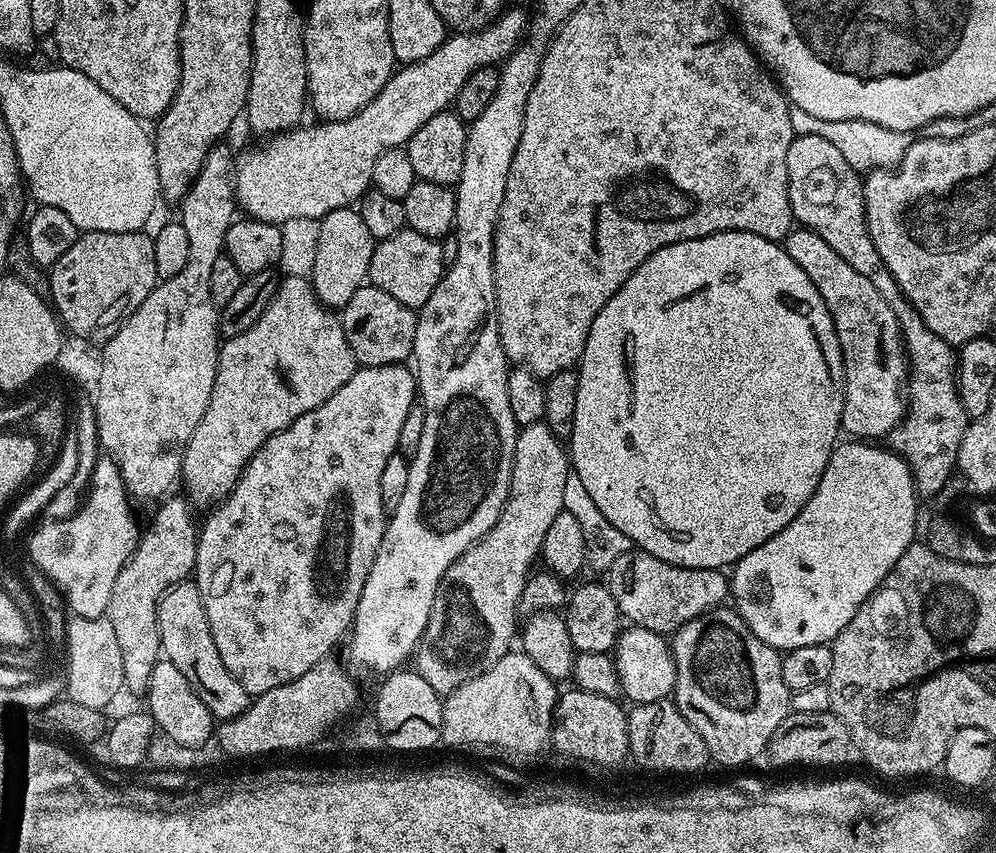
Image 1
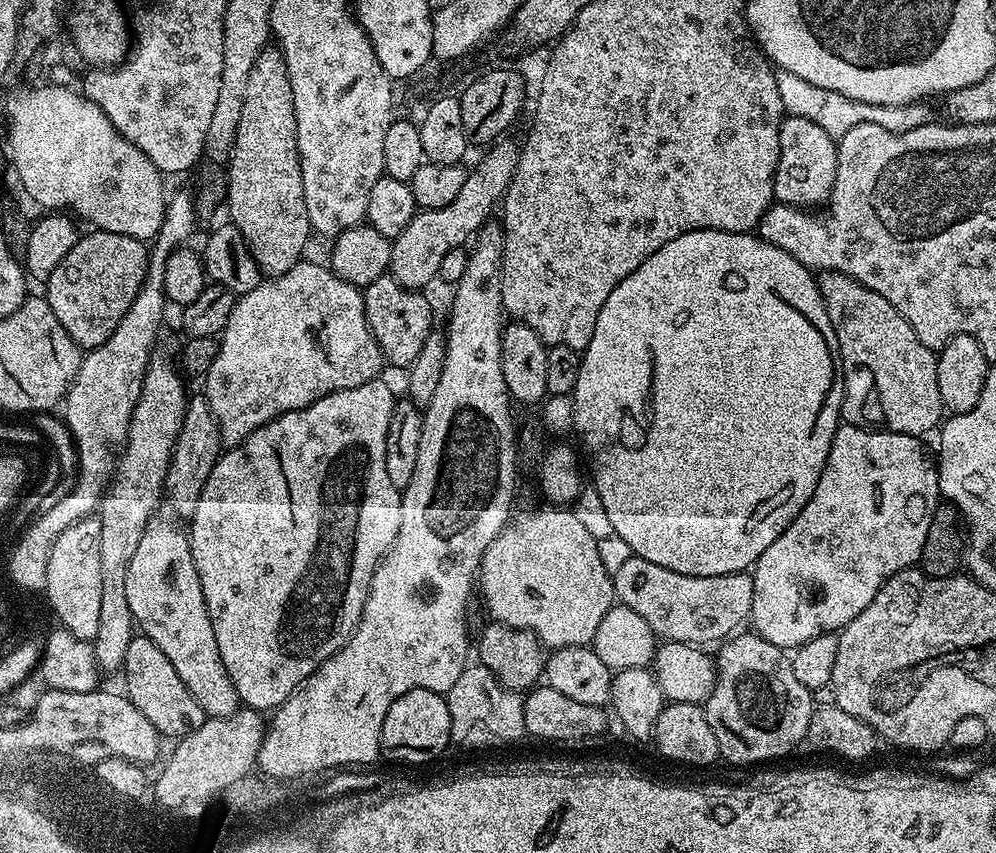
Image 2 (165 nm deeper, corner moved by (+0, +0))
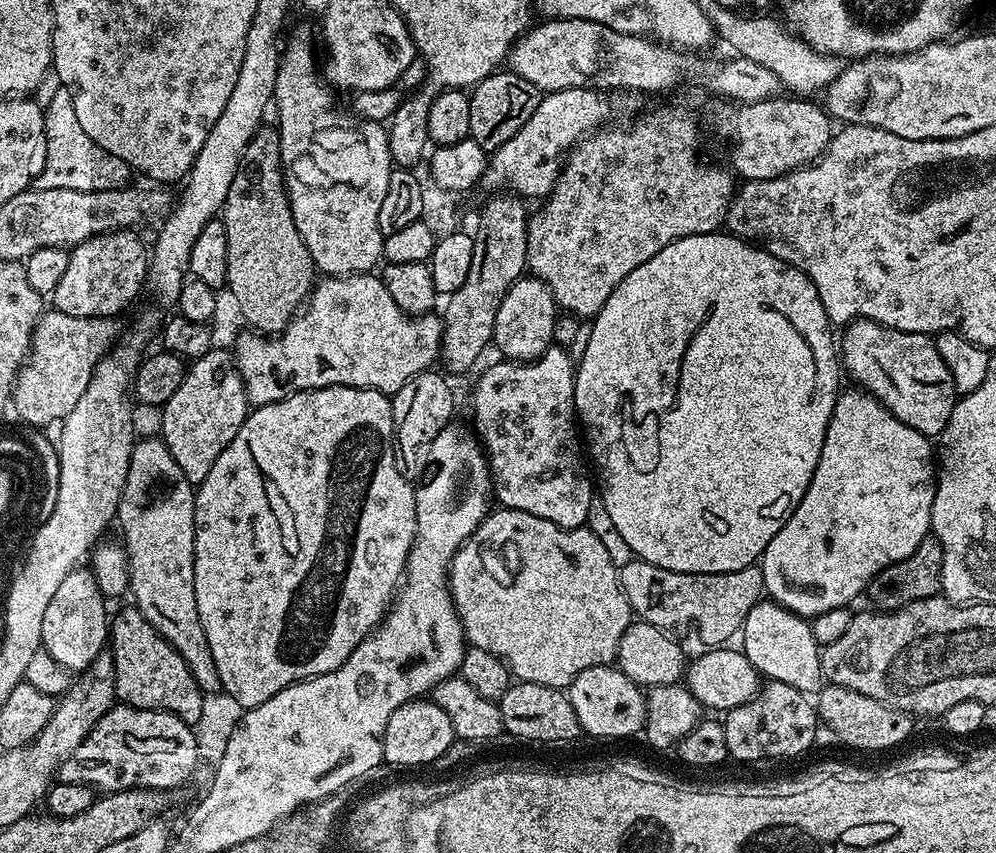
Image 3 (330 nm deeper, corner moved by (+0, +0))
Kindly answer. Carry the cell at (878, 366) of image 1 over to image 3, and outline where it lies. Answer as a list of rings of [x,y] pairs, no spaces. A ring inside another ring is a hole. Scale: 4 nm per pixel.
[[[853,320],[843,329],[844,337],[838,340],[838,355],[845,373],[853,376],[857,385],[871,392],[898,422],[906,422],[914,430],[929,438],[939,437],[940,431],[947,426],[952,417],[952,408],[956,405],[958,393],[954,386],[954,378],[942,362],[942,354],[938,354],[936,341],[932,336],[923,336],[917,332],[894,330],[890,326],[882,326],[873,320]]]

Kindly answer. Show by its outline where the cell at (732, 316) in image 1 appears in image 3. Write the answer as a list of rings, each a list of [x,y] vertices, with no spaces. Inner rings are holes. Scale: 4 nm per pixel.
[[[717,230],[697,236],[678,238],[674,242],[670,242],[670,246],[662,246],[662,250],[658,250],[658,254],[654,254],[654,258],[642,262],[642,266],[638,266],[638,270],[630,270],[630,274],[626,274],[626,278],[622,278],[622,282],[618,282],[614,294],[610,294],[610,298],[606,298],[606,306],[602,306],[602,310],[594,317],[592,324],[593,329],[590,330],[590,342],[587,345],[586,354],[582,354],[582,360],[576,364],[574,402],[579,423],[582,425],[582,436],[586,441],[587,451],[590,453],[591,463],[593,460],[597,470],[600,471],[598,496],[604,501],[606,514],[610,514],[610,522],[614,522],[614,530],[618,530],[618,534],[622,534],[622,542],[626,542],[626,546],[630,546],[635,559],[650,562],[650,566],[662,566],[662,570],[674,570],[686,574],[722,574],[723,572],[737,572],[743,568],[753,567],[764,555],[766,546],[770,546],[774,534],[778,534],[778,530],[782,530],[782,526],[786,526],[786,522],[790,518],[790,514],[794,514],[798,502],[802,502],[802,498],[810,486],[810,478],[814,478],[818,458],[822,454],[830,414],[842,391],[842,385],[840,385],[842,361],[838,355],[838,344],[834,336],[832,340],[834,328],[828,323],[828,315],[822,306],[822,298],[818,298],[818,290],[814,286],[814,282],[810,282],[810,278],[801,268],[795,268],[782,262],[782,258],[770,254],[765,248],[739,236],[725,234],[723,231]]]

